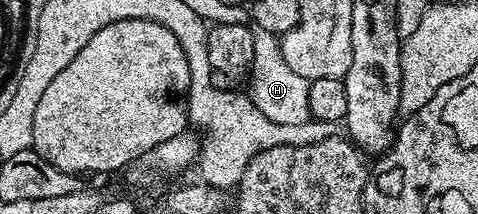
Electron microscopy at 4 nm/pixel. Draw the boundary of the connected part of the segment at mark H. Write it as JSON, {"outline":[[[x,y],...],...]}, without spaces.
{"outline":[[[257,28],[253,35],[254,56],[249,71],[248,96],[252,104],[276,124],[300,125],[311,120],[309,109],[309,87],[311,80],[294,72],[281,55],[277,34]]]}

